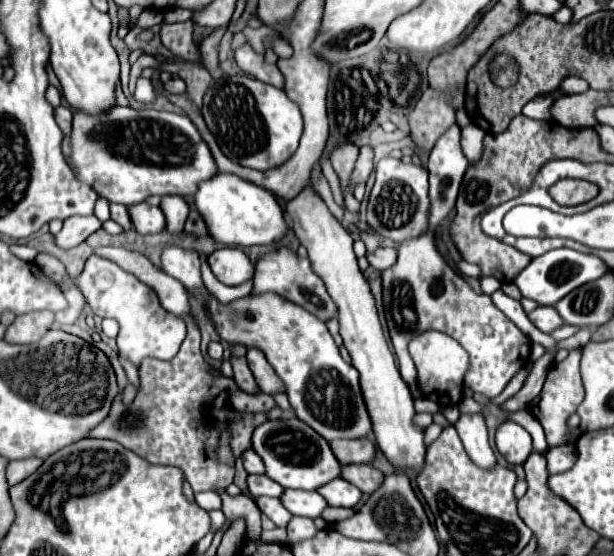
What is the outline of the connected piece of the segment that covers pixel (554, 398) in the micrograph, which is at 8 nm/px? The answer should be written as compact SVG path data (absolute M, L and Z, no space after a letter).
M575 348L569 352L569 356L563 362L557 362L553 368L549 368L539 398L533 400L533 406L529 404L529 412L541 422L547 436L547 444L551 448L573 444L581 434L579 428L571 429L567 426L567 418L576 412L585 395L581 374L579 374L579 360L581 360L581 348Z

